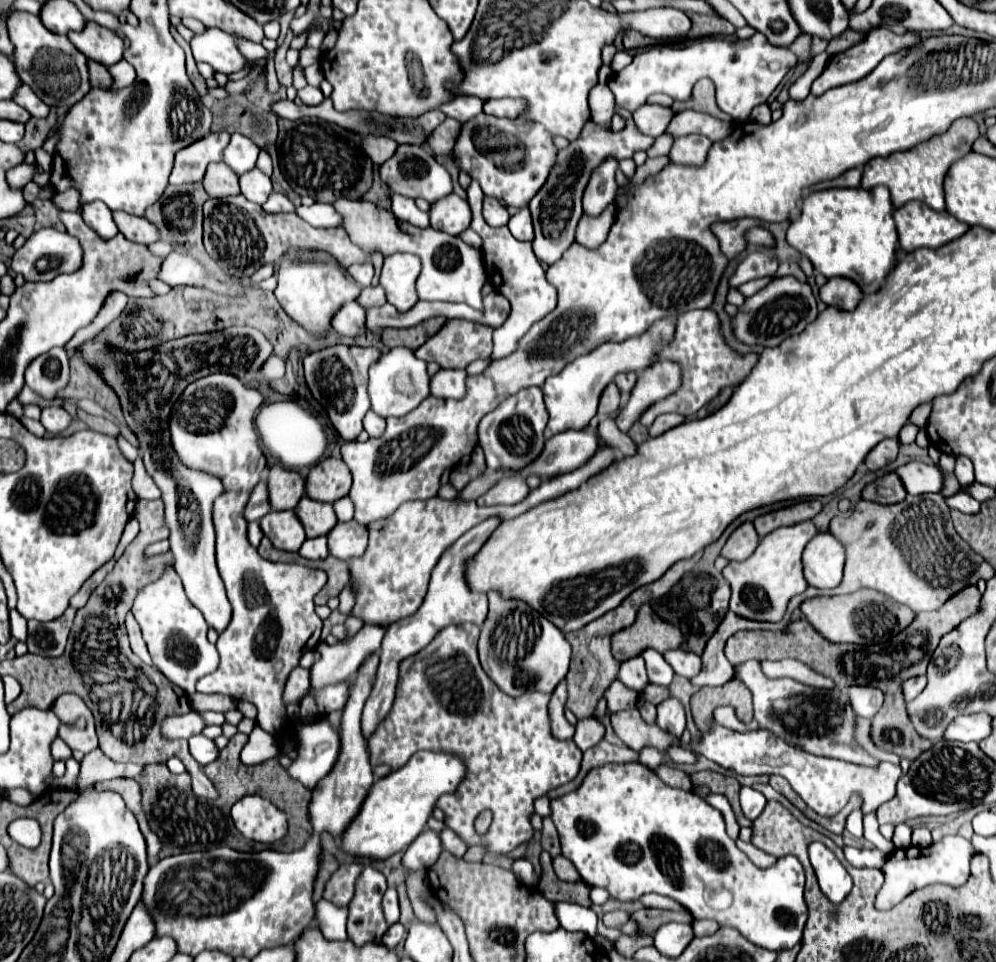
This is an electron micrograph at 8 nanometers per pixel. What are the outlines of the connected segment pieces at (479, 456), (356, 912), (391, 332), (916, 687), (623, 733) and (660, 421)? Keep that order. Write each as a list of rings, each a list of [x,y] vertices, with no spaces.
[[[476,447],[466,465],[458,465],[450,473],[450,483],[461,491],[472,479],[482,475],[486,470],[485,456],[480,447]]]
[[[366,865],[356,883],[356,895],[352,899],[350,917],[348,917],[348,937],[356,945],[364,945],[368,941],[380,943],[382,935],[388,929],[388,923],[382,915],[380,901],[386,891],[386,877],[374,867]]]
[[[432,317],[430,321],[422,321],[416,327],[408,327],[408,329],[382,329],[382,343],[392,349],[392,347],[408,347],[408,349],[418,349],[420,345],[424,345],[424,341],[428,337],[432,337],[434,333],[440,331],[440,327],[444,325],[446,317]]]
[[[918,675],[918,677],[912,677],[912,679],[906,679],[902,683],[902,691],[904,691],[904,701],[912,701],[924,687],[926,683],[926,677],[924,675]]]
[[[624,709],[620,713],[610,713],[610,723],[614,727],[614,733],[634,751],[640,751],[644,745],[654,745],[664,755],[666,747],[672,743],[678,743],[678,737],[672,737],[670,733],[662,731],[656,725],[648,725],[638,709]]]
[[[672,413],[660,415],[660,417],[654,419],[654,425],[650,427],[650,437],[656,437],[656,435],[660,435],[660,433],[672,429],[674,425],[678,425],[678,423],[682,423],[682,421],[684,421],[682,415],[672,415]]]

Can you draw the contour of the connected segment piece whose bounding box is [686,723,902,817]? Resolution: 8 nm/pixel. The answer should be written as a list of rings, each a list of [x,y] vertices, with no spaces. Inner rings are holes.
[[[714,723],[714,727],[706,731],[698,743],[686,745],[686,749],[698,751],[700,755],[708,757],[710,761],[738,775],[772,775],[772,773],[782,775],[792,785],[792,789],[804,799],[804,803],[824,817],[836,815],[848,803],[852,793],[862,795],[864,813],[876,811],[884,801],[894,797],[896,781],[902,775],[900,767],[892,763],[880,763],[876,767],[866,767],[866,765],[854,765],[854,763],[840,761],[840,759],[818,757],[798,747],[788,745],[786,741],[776,737],[772,731],[758,729],[758,731],[738,733],[718,723]]]

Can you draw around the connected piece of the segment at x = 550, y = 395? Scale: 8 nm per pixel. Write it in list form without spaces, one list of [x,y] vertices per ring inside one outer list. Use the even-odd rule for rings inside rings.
[[[660,319],[656,321],[644,335],[626,339],[622,343],[602,343],[594,351],[576,357],[570,361],[556,377],[548,377],[548,381],[542,385],[544,391],[544,403],[550,413],[544,437],[552,437],[566,429],[588,429],[590,419],[596,415],[600,393],[620,371],[644,371],[648,365],[654,363],[654,353],[658,349],[658,341],[666,343],[672,339],[672,327],[674,319]]]

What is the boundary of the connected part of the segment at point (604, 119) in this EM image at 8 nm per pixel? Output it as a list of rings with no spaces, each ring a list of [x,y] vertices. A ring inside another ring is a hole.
[[[594,85],[590,95],[588,95],[588,103],[590,103],[590,119],[598,125],[602,125],[604,129],[610,129],[610,119],[614,115],[614,97],[608,85]]]

